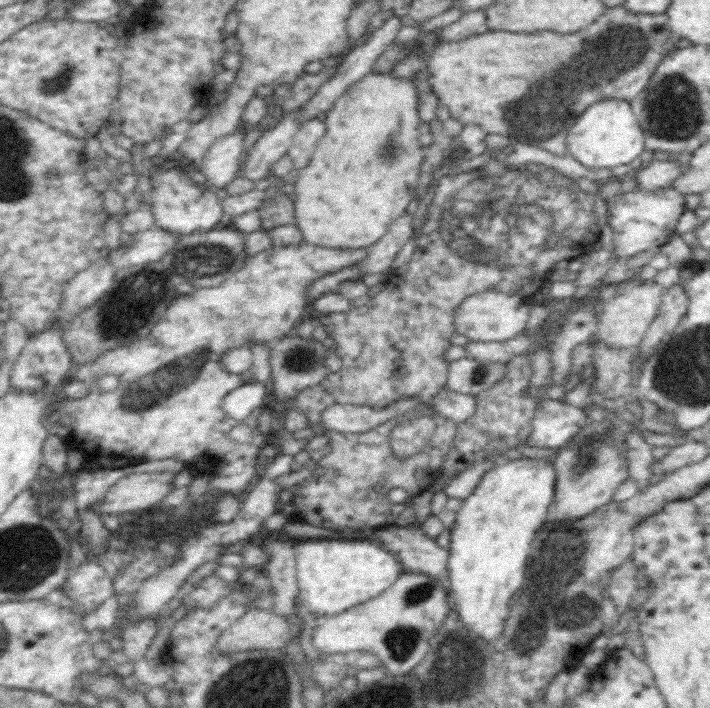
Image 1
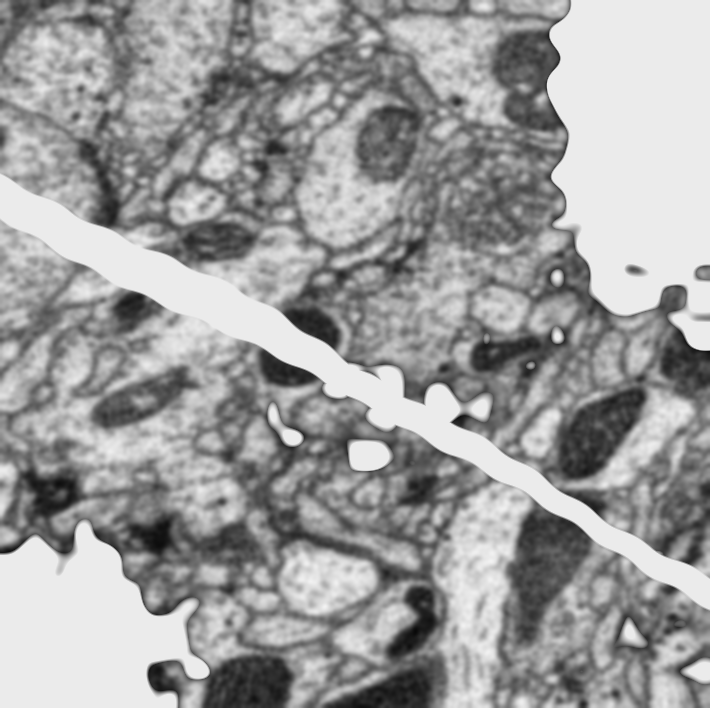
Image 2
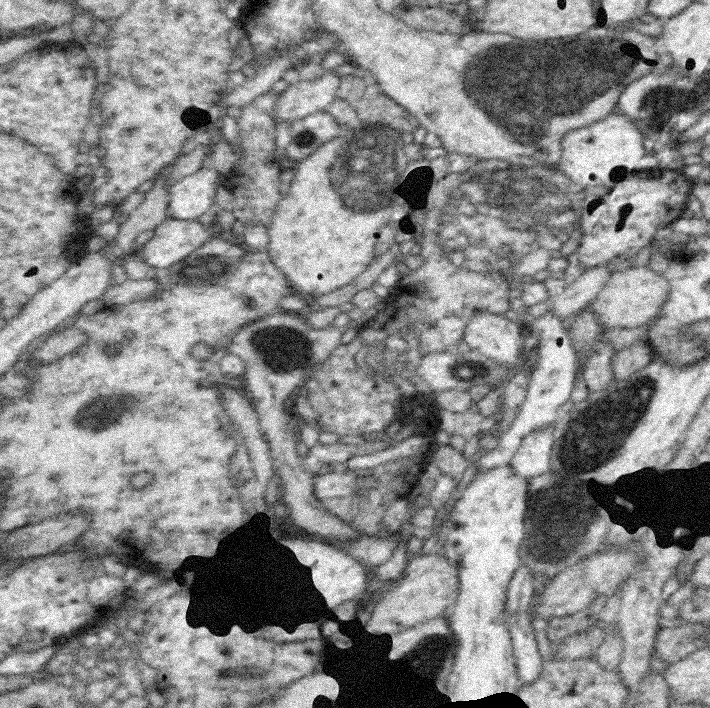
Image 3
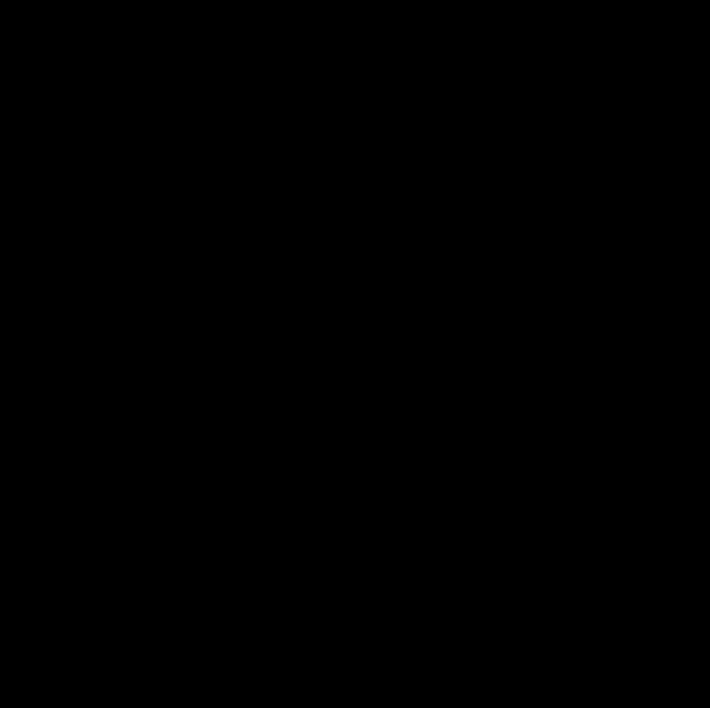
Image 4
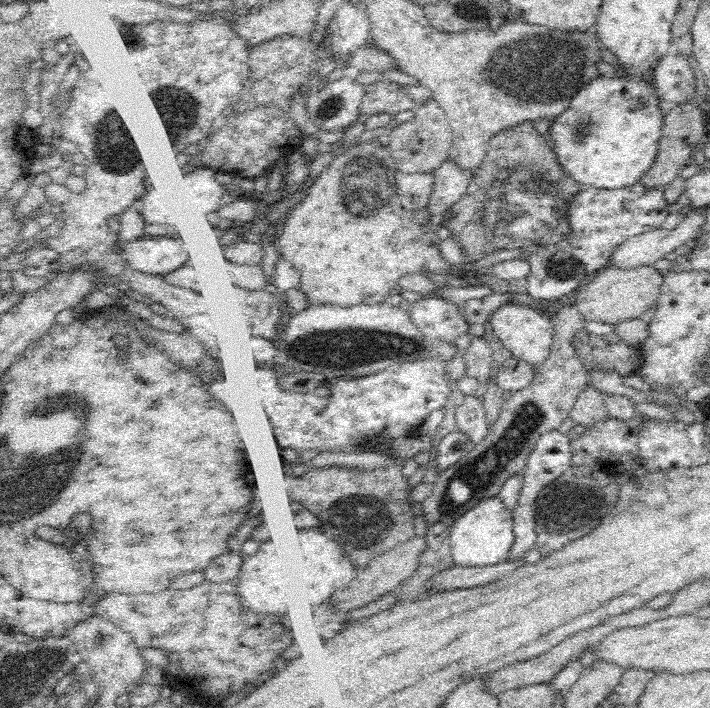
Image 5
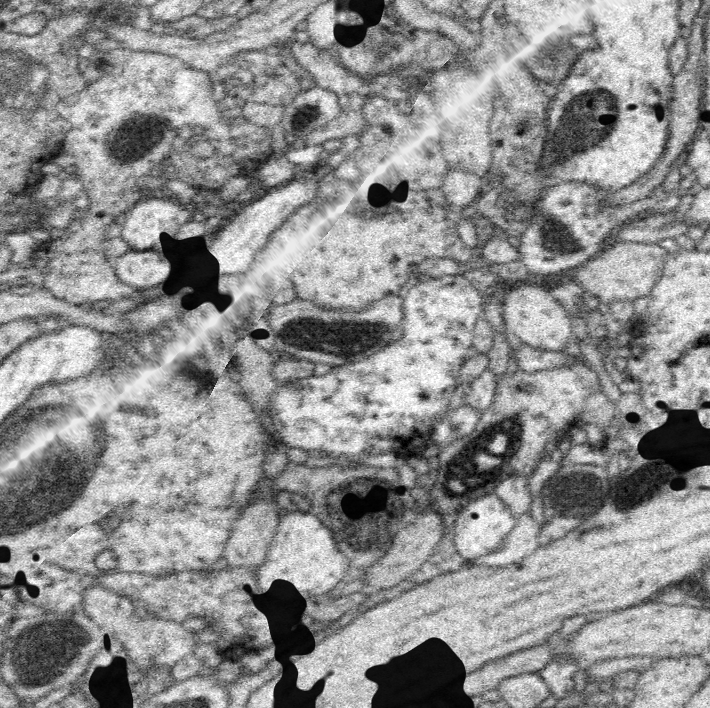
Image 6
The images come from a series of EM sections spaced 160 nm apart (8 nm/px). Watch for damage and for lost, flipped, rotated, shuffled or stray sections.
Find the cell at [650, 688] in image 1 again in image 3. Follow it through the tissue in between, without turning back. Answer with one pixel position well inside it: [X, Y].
[587, 700]

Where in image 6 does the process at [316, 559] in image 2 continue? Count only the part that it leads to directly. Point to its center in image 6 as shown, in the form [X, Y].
[303, 562]

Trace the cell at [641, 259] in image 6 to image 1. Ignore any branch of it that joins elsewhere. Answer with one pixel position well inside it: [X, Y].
[626, 317]

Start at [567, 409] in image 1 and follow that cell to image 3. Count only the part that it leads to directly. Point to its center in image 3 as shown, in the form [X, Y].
[533, 459]

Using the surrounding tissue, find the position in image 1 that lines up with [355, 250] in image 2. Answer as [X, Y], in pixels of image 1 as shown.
[346, 266]

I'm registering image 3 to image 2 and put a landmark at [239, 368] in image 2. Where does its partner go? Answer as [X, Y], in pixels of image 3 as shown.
[240, 365]

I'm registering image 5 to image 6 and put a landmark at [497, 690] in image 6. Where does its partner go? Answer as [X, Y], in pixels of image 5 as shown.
[488, 703]

